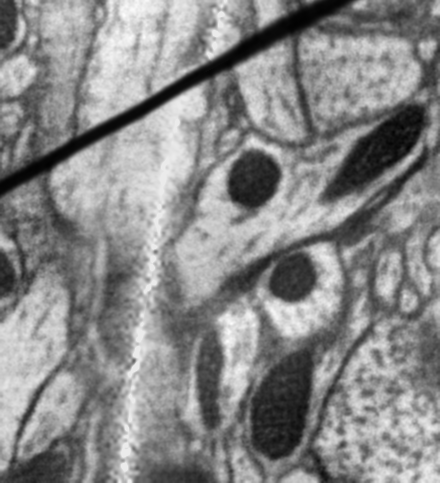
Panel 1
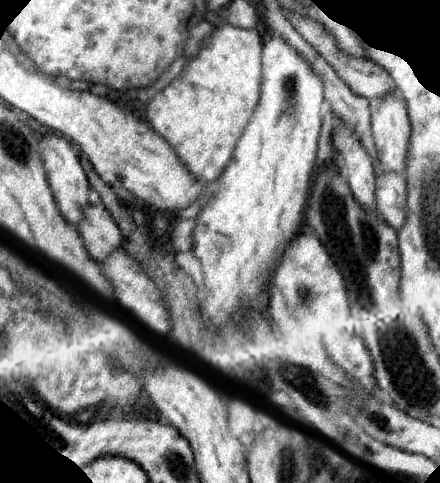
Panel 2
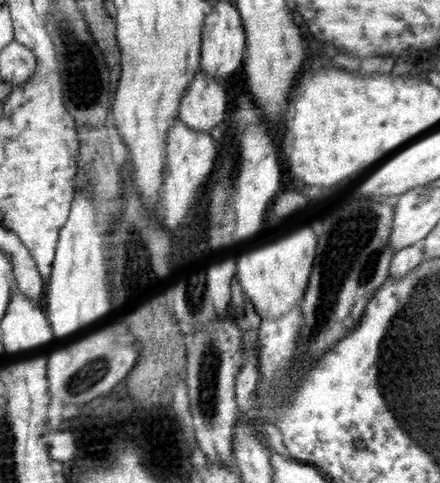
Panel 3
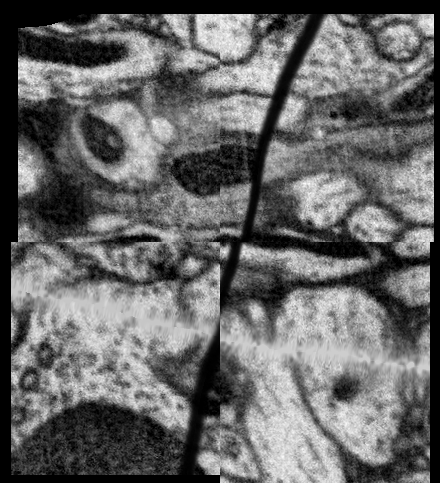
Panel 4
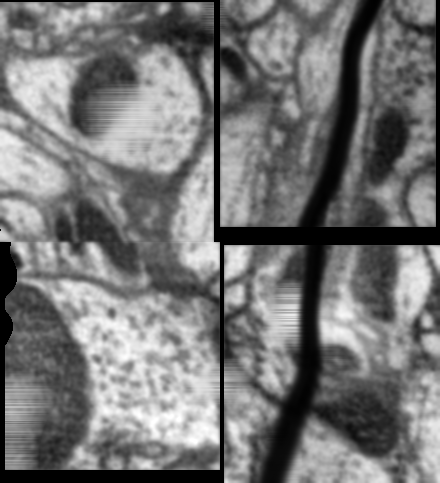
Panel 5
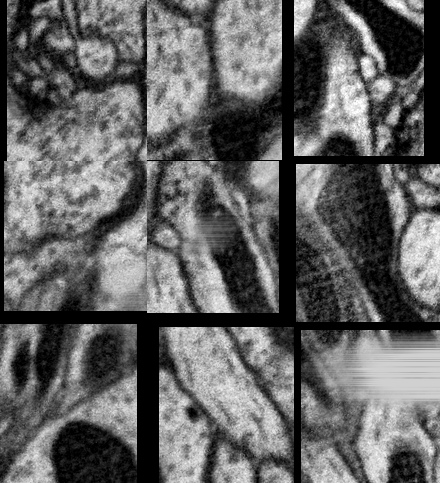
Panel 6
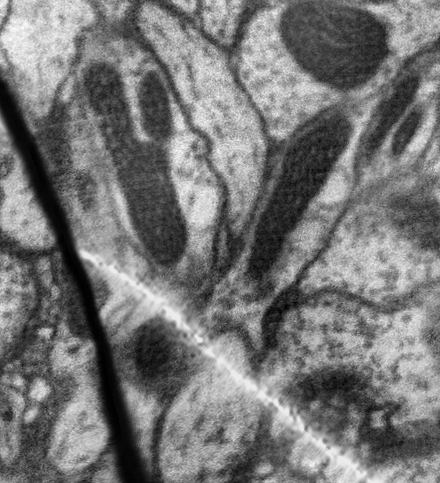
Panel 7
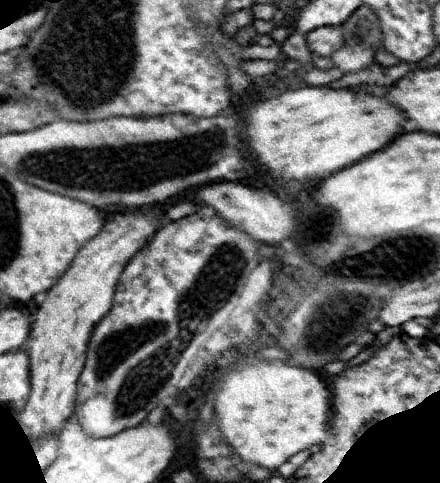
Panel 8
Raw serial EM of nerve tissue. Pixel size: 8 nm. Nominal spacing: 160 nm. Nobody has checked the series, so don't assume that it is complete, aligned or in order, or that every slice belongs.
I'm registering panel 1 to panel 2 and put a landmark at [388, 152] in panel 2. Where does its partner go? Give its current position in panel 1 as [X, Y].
[438, 236]

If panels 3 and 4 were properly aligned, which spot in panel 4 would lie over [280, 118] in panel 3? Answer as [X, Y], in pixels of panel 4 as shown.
[332, 289]

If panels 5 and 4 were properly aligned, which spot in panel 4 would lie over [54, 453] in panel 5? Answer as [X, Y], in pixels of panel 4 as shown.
[45, 454]

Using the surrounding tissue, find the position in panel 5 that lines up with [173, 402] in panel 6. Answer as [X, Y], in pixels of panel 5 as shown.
[173, 136]

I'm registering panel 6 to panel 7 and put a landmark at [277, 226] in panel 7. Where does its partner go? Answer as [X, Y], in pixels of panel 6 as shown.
[143, 277]

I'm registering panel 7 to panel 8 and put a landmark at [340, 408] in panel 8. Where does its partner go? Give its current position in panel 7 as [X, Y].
[21, 236]

